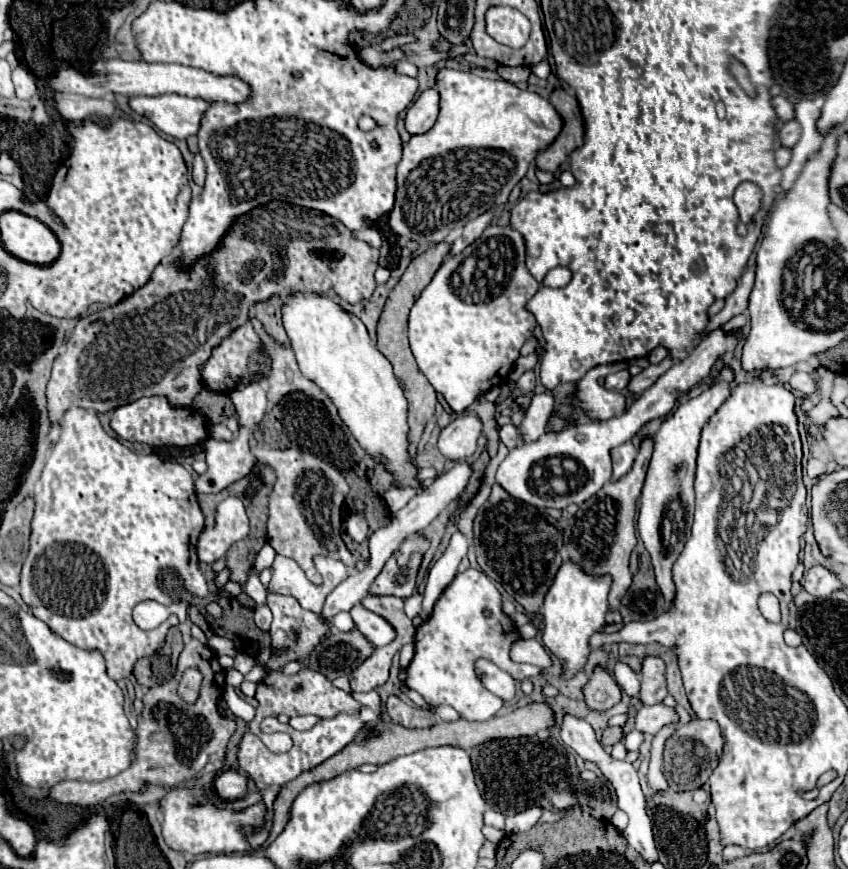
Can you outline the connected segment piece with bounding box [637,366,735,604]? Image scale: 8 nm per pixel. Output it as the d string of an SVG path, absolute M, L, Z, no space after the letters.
M729 366L719 370L719 380L711 384L705 392L697 398L679 404L669 416L665 416L661 428L655 434L655 450L647 468L647 478L641 490L641 508L637 518L637 532L645 544L645 550L651 556L651 564L655 570L655 582L665 598L665 602L675 600L675 586L671 580L673 562L679 558L685 542L689 540L691 524L693 524L693 508L695 508L695 494L693 494L693 468L697 458L697 446L703 426L709 418L719 410L719 406L731 396L735 382L735 372Z

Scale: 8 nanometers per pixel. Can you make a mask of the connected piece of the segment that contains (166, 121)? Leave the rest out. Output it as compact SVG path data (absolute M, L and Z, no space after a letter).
M135 96L131 108L149 118L161 132L177 140L197 136L201 118L209 110L209 102L187 96Z

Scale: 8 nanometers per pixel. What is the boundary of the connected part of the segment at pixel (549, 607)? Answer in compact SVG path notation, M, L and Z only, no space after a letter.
M565 560L553 578L553 584L549 586L541 612L545 618L543 628L543 644L545 648L561 660L565 666L565 678L579 672L589 656L589 636L593 636L597 630L605 626L605 614L607 614L607 594L611 586L611 576L595 576L589 572L583 572L583 568L571 560Z

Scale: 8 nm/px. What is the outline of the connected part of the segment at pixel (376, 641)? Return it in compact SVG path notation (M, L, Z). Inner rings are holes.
M357 606L351 610L353 622L357 624L359 632L373 644L373 646L385 646L393 640L395 632L393 626L387 620L381 620L381 616L365 610L363 606Z

